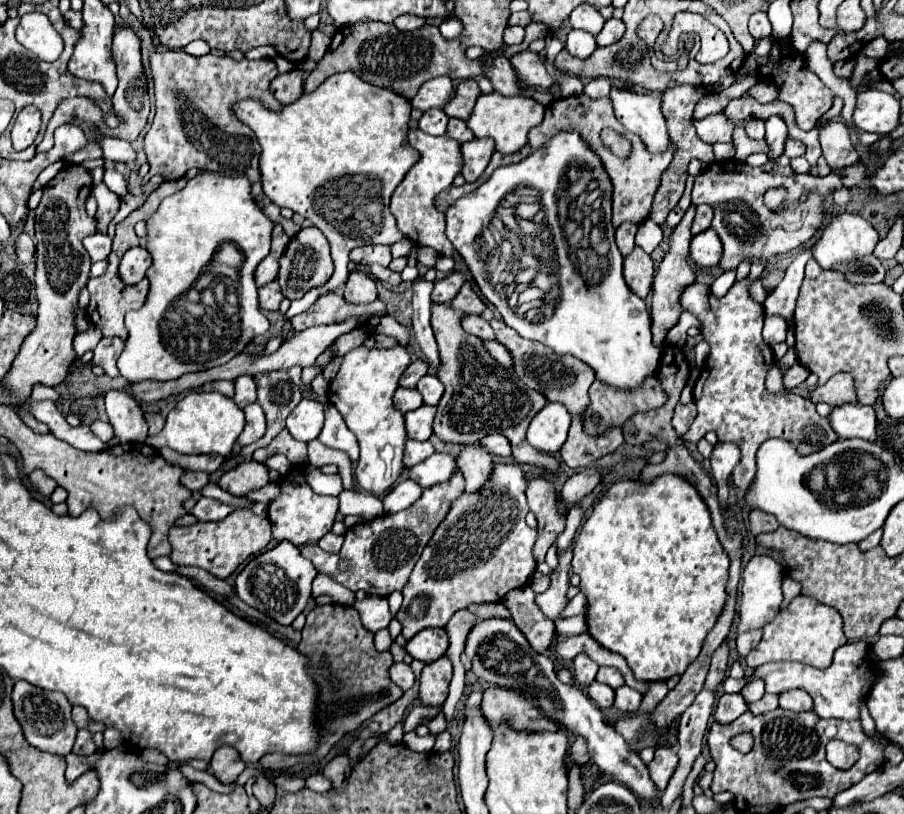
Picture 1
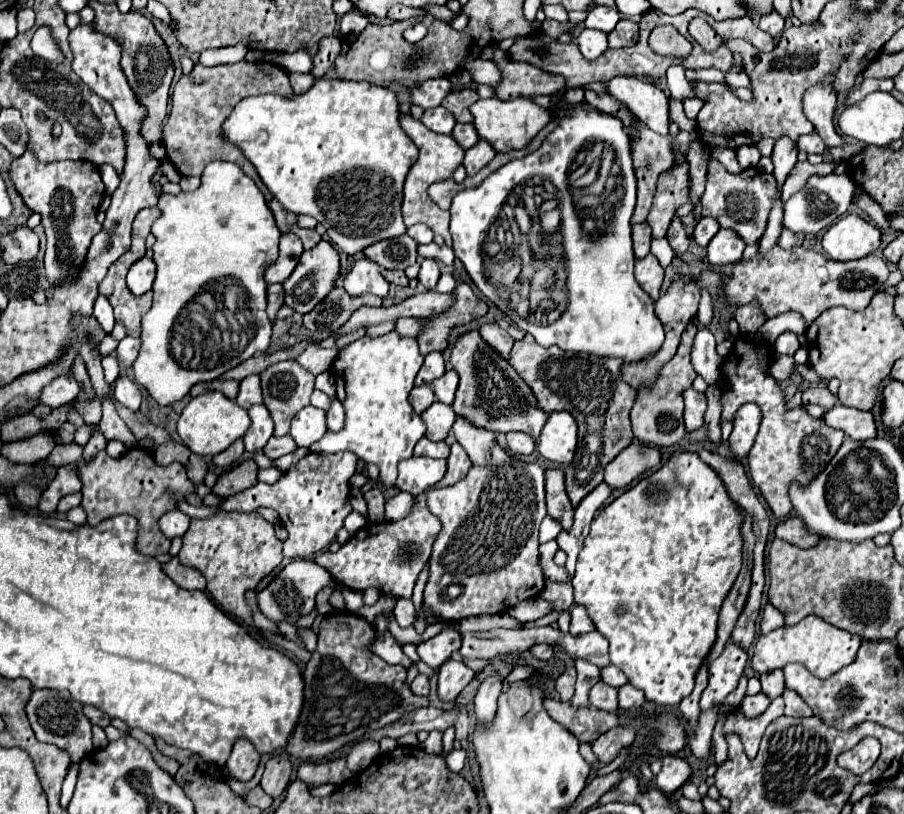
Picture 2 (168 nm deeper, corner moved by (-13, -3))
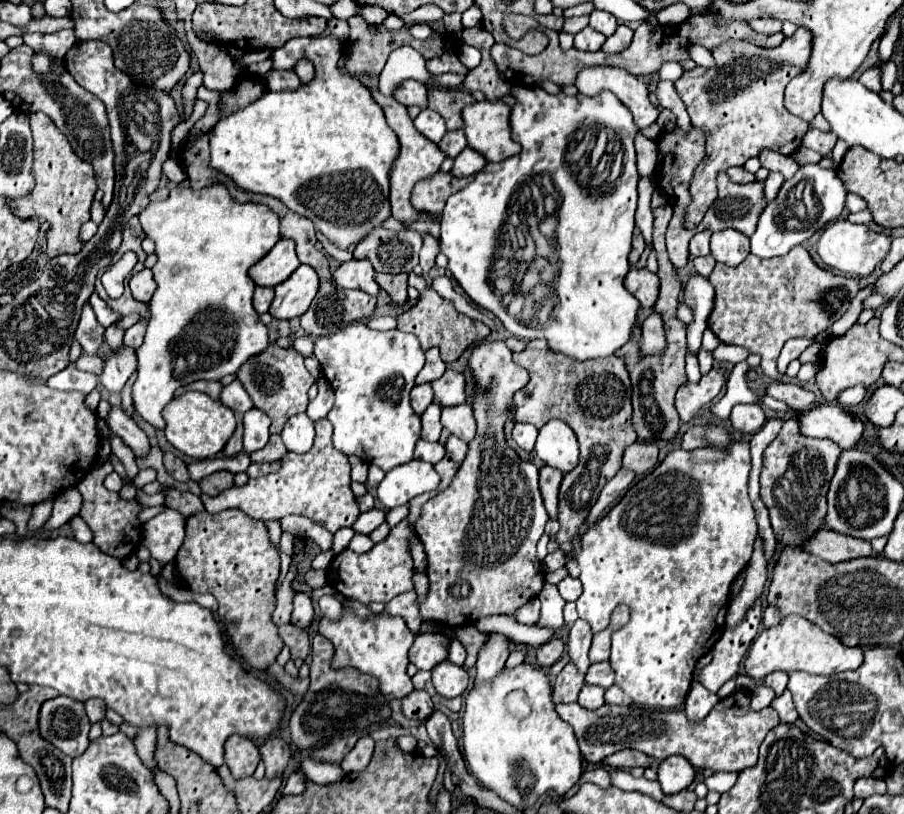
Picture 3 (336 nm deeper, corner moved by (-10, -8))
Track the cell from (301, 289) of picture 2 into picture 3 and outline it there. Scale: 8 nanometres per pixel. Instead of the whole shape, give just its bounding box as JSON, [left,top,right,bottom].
[269,265,319,319]

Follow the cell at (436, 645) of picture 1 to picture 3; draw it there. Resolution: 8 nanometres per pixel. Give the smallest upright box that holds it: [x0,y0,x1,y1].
[409,633,449,671]

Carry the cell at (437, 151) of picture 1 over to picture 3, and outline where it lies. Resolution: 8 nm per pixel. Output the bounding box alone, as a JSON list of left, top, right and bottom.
[371,89,443,221]

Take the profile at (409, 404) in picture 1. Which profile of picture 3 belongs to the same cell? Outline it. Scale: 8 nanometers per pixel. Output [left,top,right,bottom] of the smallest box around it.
[411,383,433,415]

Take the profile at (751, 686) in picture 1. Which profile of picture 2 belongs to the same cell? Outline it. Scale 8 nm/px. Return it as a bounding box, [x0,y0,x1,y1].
[760,670,784,700]

